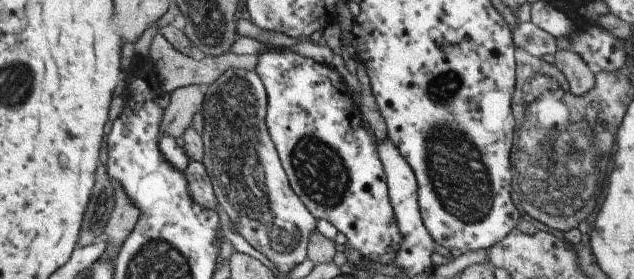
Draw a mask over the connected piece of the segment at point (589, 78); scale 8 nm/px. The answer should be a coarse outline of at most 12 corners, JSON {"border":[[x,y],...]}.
{"border":[[569,50],[554,54],[569,91],[580,97],[595,82],[582,57]]}

